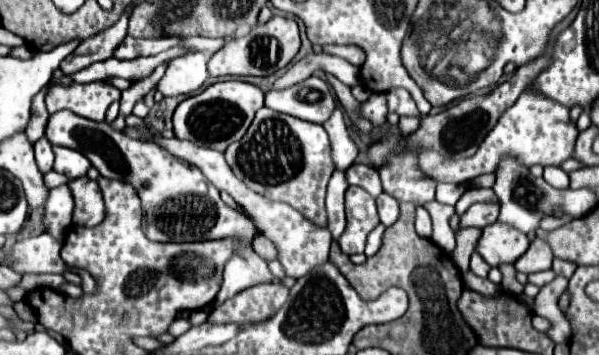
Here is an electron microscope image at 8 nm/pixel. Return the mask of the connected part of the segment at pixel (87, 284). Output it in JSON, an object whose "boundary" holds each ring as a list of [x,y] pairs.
{"boundary":[[[70,267],[70,269],[72,269],[72,273],[78,273],[78,275],[80,275],[80,279],[82,279],[82,289],[84,289],[86,293],[92,293],[92,291],[96,289],[96,283],[94,283],[94,279],[90,277],[88,271],[78,269],[78,267]]]}

